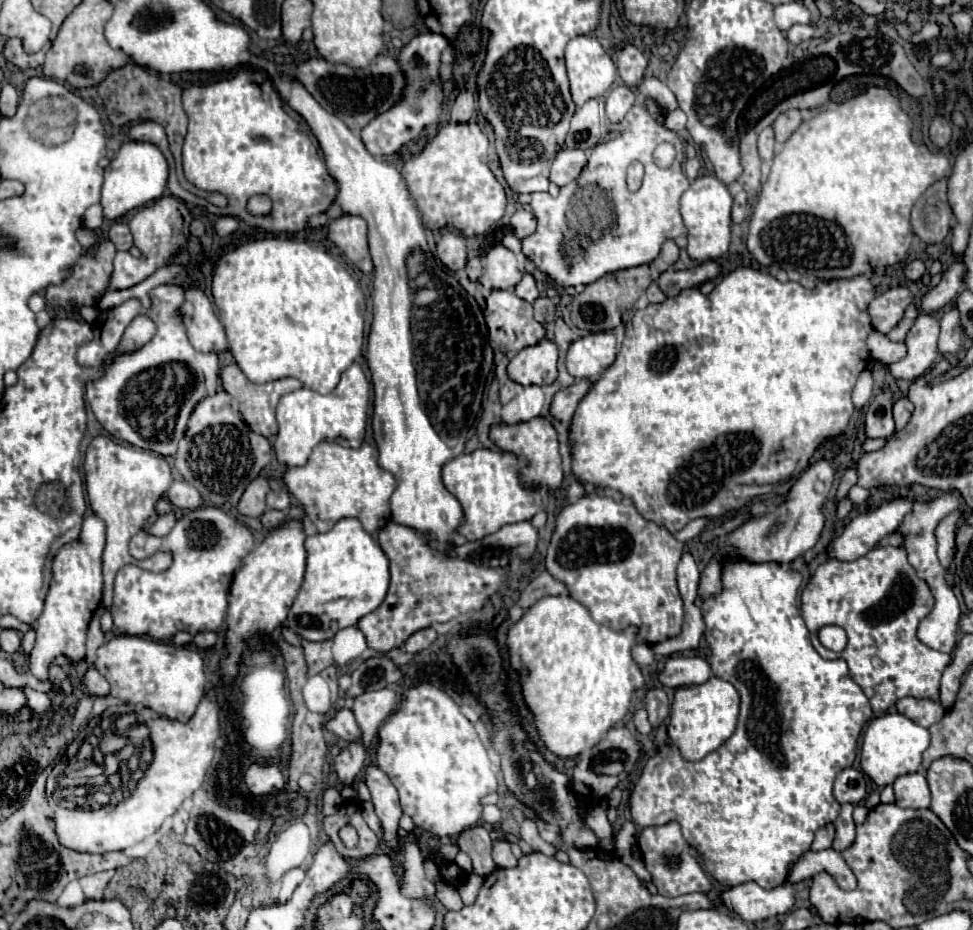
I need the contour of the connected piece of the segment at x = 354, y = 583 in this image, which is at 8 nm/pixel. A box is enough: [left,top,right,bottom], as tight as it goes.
[286,517,390,641]

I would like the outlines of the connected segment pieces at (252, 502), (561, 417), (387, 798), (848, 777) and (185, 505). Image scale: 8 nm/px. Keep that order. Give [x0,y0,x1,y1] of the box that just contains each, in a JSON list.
[[238,477,270,517],[550,379,594,423],[364,765,402,847],[834,767,866,803],[166,481,202,509]]

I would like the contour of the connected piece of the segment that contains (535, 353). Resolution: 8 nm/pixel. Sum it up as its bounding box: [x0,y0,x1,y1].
[508,339,556,385]

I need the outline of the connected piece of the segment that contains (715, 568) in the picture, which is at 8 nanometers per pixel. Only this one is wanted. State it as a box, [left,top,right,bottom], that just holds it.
[698,557,722,599]

